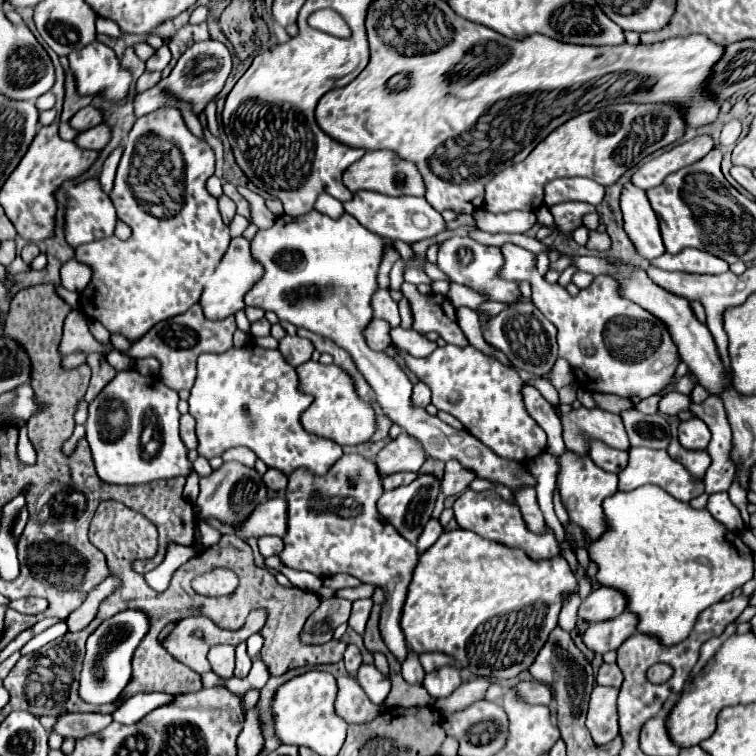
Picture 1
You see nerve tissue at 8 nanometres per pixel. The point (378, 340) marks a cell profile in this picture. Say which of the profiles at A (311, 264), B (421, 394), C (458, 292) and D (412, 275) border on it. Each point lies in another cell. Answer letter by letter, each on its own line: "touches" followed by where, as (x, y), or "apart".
A: touches (366, 339)
B: apart
C: apart
D: apart

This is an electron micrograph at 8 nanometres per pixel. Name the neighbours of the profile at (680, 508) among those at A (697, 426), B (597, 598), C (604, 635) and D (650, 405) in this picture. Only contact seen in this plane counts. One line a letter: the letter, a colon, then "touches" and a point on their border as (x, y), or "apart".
A: apart
B: touches (618, 590)
C: touches (637, 616)
D: apart

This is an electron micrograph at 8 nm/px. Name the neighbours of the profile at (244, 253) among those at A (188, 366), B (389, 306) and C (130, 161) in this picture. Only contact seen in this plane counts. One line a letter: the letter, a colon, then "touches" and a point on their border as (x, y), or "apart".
A: touches (210, 318)
B: apart
C: touches (214, 270)

